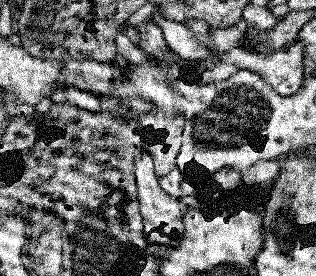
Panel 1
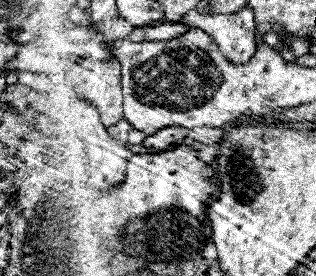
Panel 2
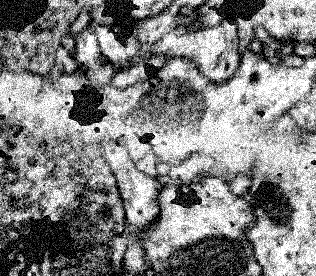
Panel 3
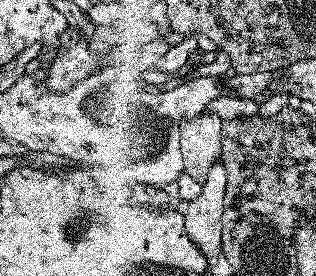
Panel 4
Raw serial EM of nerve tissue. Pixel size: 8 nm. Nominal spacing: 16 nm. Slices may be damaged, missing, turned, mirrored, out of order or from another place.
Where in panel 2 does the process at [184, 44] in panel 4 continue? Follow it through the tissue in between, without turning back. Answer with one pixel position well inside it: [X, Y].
[139, 8]

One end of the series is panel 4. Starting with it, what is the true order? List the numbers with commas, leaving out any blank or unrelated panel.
4, 1, 3, 2

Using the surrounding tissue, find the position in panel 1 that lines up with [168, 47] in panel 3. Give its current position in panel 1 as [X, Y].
[236, 60]

